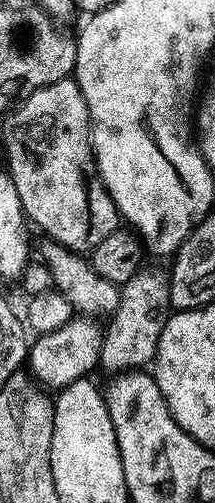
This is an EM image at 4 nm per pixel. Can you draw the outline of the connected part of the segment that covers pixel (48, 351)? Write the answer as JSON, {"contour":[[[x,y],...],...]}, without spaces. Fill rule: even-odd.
{"contour":[[[74,316],[62,328],[41,334],[29,345],[26,359],[27,369],[41,387],[59,392],[74,384],[74,380],[89,377],[100,364],[100,353],[105,331],[97,319],[87,316]],[[37,341],[37,342],[36,342]],[[49,386],[49,387],[48,387]],[[52,389],[52,390],[51,390]]]}

